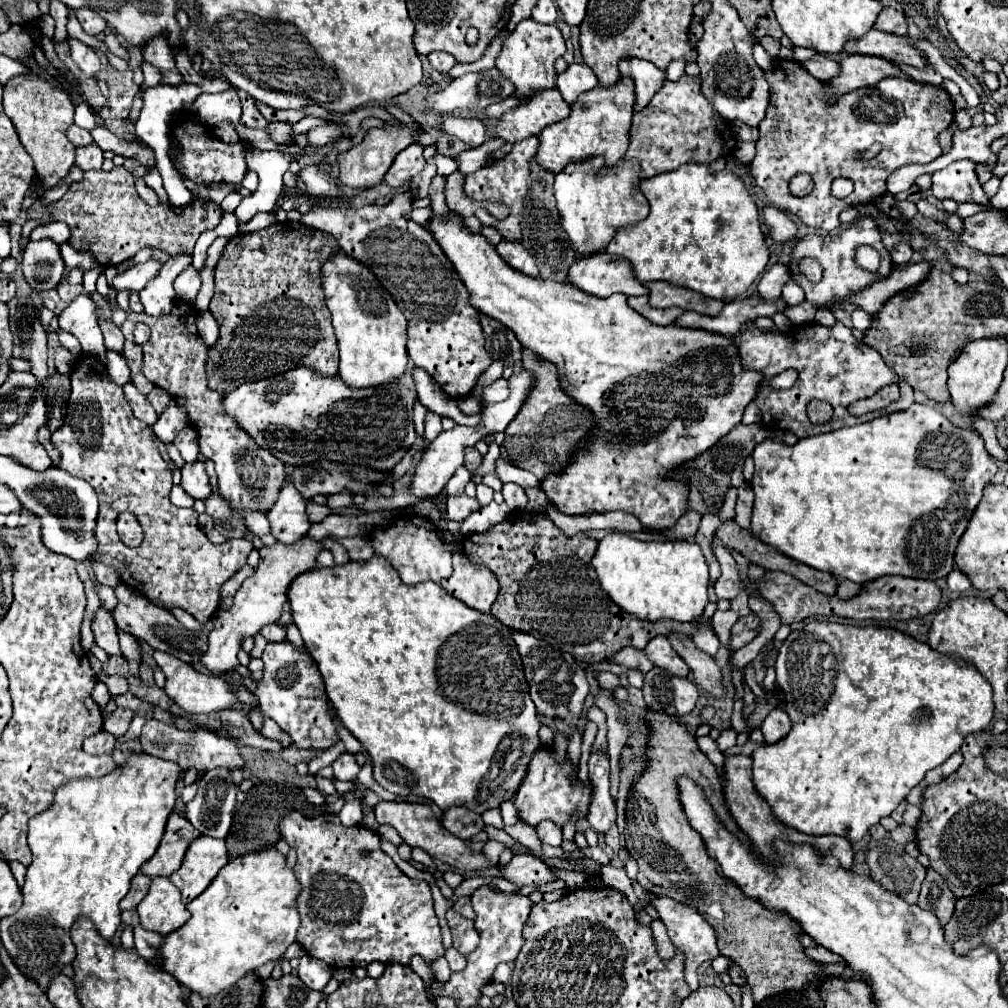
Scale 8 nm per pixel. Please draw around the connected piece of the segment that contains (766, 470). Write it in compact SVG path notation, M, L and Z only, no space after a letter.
M914 403L906 411L898 411L898 413L892 413L892 415L882 415L882 417L872 419L872 421L862 423L862 425L842 427L834 433L824 433L824 435L818 435L818 437L800 439L792 447L768 437L760 445L756 445L756 449L752 453L752 459L754 459L756 471L754 471L754 479L752 479L750 485L754 489L756 501L754 501L750 531L760 541L780 549L782 553L786 553L788 557L792 557L792 559L796 559L804 565L810 565L818 571L826 571L826 573L832 573L832 575L846 577L846 579L850 579L854 583L860 583L860 585L866 583L866 581L876 579L876 577L882 577L882 575L904 575L904 577L932 579L932 581L938 581L938 579L946 577L954 569L956 545L958 545L962 533L966 531L966 525L968 525L976 505L982 499L982 489L986 487L986 483L990 483L990 479L998 471L998 465L988 455L988 451L984 449L984 439L980 437L978 431L960 429L960 427L952 425L934 407L920 405L920 403Z

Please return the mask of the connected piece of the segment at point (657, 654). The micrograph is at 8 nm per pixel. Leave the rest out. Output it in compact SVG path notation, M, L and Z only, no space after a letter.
M664 635L654 637L654 639L646 645L644 653L652 659L652 663L654 663L654 665L658 665L658 667L662 667L662 669L670 671L672 675L686 677L686 675L688 675L688 671L690 671L690 669L688 669L688 665L680 659L680 655L672 649L670 641L668 641Z

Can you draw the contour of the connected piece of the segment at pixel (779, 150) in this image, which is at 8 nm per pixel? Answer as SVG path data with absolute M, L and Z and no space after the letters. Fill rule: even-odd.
M776 61L776 71L766 73L766 79L772 87L770 97L770 109L766 113L766 119L762 121L760 139L756 143L756 157L750 163L750 173L756 181L756 185L766 193L766 197L778 205L780 209L786 209L794 213L804 225L834 231L840 227L838 215L852 203L870 203L886 193L886 179L892 171L898 167L910 165L910 163L930 163L936 157L942 155L942 149L938 145L938 135L948 129L954 121L954 107L952 99L946 93L946 89L938 85L918 83L912 79L900 79L900 77L886 77L884 81L878 81L876 87L864 87L858 91L848 93L846 97L840 97L838 103L826 105L822 101L822 93L826 91L826 85L822 85L818 79L810 77L806 69L802 69L796 61ZM872 143L880 143L882 151L872 161L860 161L856 159L856 151L860 147L870 147ZM808 173L814 179L814 191L802 199L792 197L788 183L794 175ZM836 177L848 177L854 183L854 193L850 193L844 199L836 199L830 193L830 185Z

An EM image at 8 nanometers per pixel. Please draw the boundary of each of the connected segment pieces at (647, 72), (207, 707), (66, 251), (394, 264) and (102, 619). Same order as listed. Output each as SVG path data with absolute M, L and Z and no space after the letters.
M630 57L626 59L626 68L621 73L621 60L619 62L619 71L622 75L630 75L636 83L636 105L634 111L646 107L650 103L650 99L654 97L654 93L662 87L662 83L666 81L666 73L662 69L658 69L656 65L652 65L650 61L638 59L638 57Z
M154 651L154 661L166 675L166 685L164 685L166 695L186 713L210 713L210 711L222 711L234 707L236 695L232 691L234 689L232 685L234 683L238 685L242 681L238 673L224 673L224 677L208 677L204 673L198 673L192 665L178 661L176 657L162 651Z
M68 243L60 245L60 251L62 251L62 257L66 261L66 273L76 269L76 267L80 267L86 273L86 269L92 269L94 265L98 265L96 259L88 251L76 251Z
M406 191L394 195L386 207L314 207L302 215L302 223L310 229L330 233L344 253L374 271L408 319L410 359L416 367L422 367L448 397L462 399L472 393L478 377L490 367L492 357L484 349L478 311L470 305L462 279L432 233L410 219L410 211L412 195Z
M100 607L100 609L94 613L92 633L94 633L96 645L102 647L108 655L120 655L116 623L114 623L114 619L112 619L112 613L106 611L104 607Z

